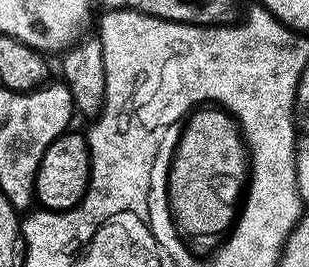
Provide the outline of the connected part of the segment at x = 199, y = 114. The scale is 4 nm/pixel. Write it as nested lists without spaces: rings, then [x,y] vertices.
[[[220,107],[194,108],[177,130],[171,155],[181,155],[181,165],[189,163],[191,157],[197,161],[197,173],[187,177],[187,181],[191,181],[189,201],[175,201],[175,221],[181,227],[187,227],[198,239],[204,239],[211,231],[223,229],[227,223],[239,219],[243,212],[239,207],[241,187],[251,185],[254,160],[247,156],[245,138],[236,120],[226,110]]]

